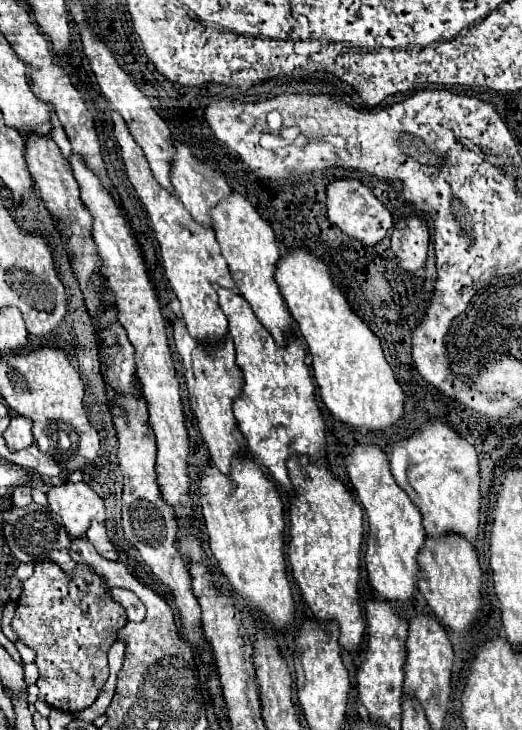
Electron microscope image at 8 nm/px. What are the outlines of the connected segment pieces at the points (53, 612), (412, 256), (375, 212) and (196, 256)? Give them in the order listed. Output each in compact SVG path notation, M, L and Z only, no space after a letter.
M47 560L47 562L35 562L35 572L31 578L23 582L23 592L17 600L17 610L13 618L13 630L25 642L29 648L37 652L37 666L41 670L41 676L37 680L39 688L39 700L63 710L63 712L79 712L89 708L97 696L103 684L109 678L109 666L107 666L107 652L111 644L115 642L119 630L123 624L127 624L127 616L121 604L117 604L111 598L109 588L99 580L99 586L89 588L91 580L99 580L97 574L93 574L91 568L85 568L79 564L71 574L63 572L59 564Z
M405 216L393 226L391 248L397 262L407 272L417 272L425 266L429 246L429 226L419 216Z
M355 178L347 180L331 180L327 184L327 216L331 224L339 226L347 236L361 240L367 246L375 246L381 238L385 238L387 230L393 226L391 212L377 200L377 196Z
M113 108L109 110L113 118L113 134L121 146L121 158L127 170L127 178L133 184L139 200L143 202L143 208L149 214L155 238L161 248L165 276L181 302L181 316L195 338L211 344L215 340L223 340L223 336L227 334L227 318L219 308L215 286L229 288L233 292L237 290L235 284L231 282L231 274L227 270L225 258L221 256L215 234L211 228L205 228L203 224L195 222L193 216L185 210L185 206L175 198L175 194L167 192L163 186L159 186L159 182L155 182L155 178L151 178L151 170L147 166L147 160L143 158L143 150L139 150L139 146L131 142L131 134L127 134L123 118Z

